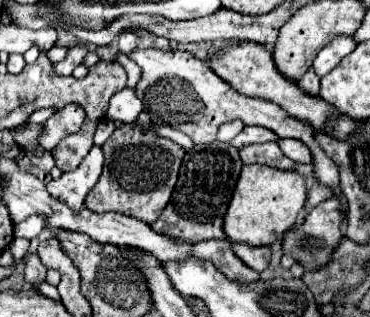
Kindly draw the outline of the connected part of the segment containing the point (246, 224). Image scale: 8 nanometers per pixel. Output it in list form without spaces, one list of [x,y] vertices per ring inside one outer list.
[[[248,164],[242,168],[240,178],[230,200],[224,232],[230,242],[246,242],[250,246],[268,246],[282,238],[282,234],[296,222],[298,212],[306,204],[306,184],[296,170],[270,168],[266,164]]]

